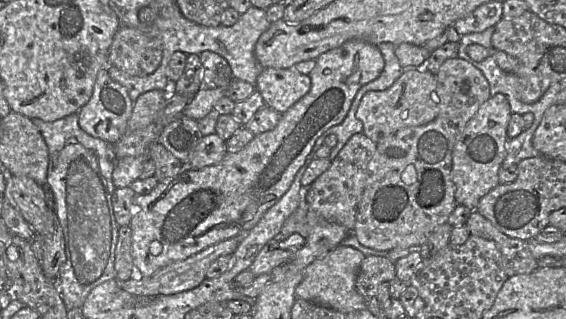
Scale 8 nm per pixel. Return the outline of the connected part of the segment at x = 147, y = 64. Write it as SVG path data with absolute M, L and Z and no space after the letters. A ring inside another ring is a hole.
M121 26L109 50L110 66L131 76L146 76L157 70L163 57L163 42L132 27Z

